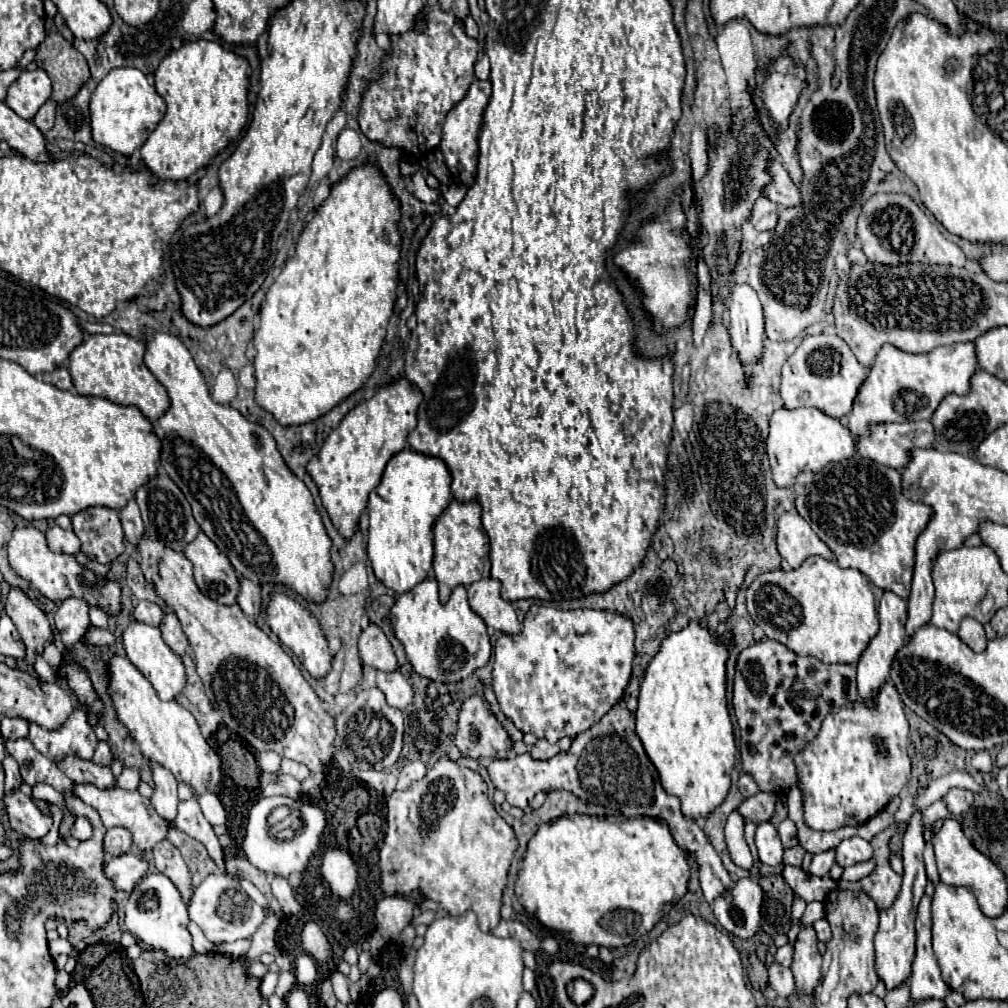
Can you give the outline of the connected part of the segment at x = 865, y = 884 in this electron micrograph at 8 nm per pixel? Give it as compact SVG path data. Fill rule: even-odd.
M893 823L870 841L875 850L875 870L855 882L839 881L838 888L865 892L877 908L889 908L899 894L899 874L895 874L889 864L889 841L896 830L897 824Z

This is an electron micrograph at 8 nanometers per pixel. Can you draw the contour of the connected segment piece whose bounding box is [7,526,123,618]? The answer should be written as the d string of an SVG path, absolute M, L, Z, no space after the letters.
M21 526L13 530L13 538L7 544L9 550L9 564L21 576L27 578L45 598L53 602L63 602L67 598L79 598L87 602L91 608L101 608L107 616L115 618L123 610L121 602L121 584L117 580L109 580L105 576L97 576L93 570L81 566L73 556L55 554L47 546L47 538L41 530L33 526Z

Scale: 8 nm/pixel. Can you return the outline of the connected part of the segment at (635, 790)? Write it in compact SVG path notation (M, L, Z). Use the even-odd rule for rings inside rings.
M615 704L597 724L593 724L587 732L581 732L573 740L567 752L559 752L549 760L535 760L529 752L525 752L515 758L493 760L487 770L495 788L507 794L507 802L523 810L529 806L529 802L535 798L537 792L567 790L583 802L595 802L607 806L611 810L623 812L623 816L661 818L669 824L675 842L683 850L691 852L699 862L699 870L701 870L699 882L705 900L709 904L735 886L735 882L723 868L705 832L697 826L695 820L687 820L681 814L679 798L669 796L661 788L659 772L645 754L643 744L635 732L635 714L629 712L623 704ZM593 790L595 790L595 800L593 800Z

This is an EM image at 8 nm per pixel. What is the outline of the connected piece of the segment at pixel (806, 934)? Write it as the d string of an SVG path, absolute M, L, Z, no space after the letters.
M803 926L793 944L793 976L799 994L813 992L813 988L821 982L821 954L817 950L817 934L813 926Z

